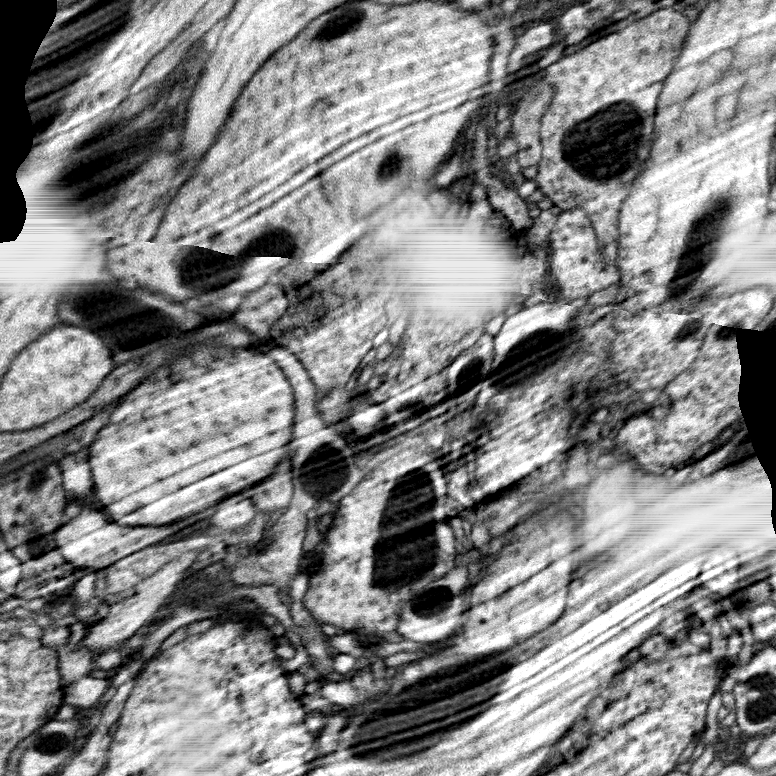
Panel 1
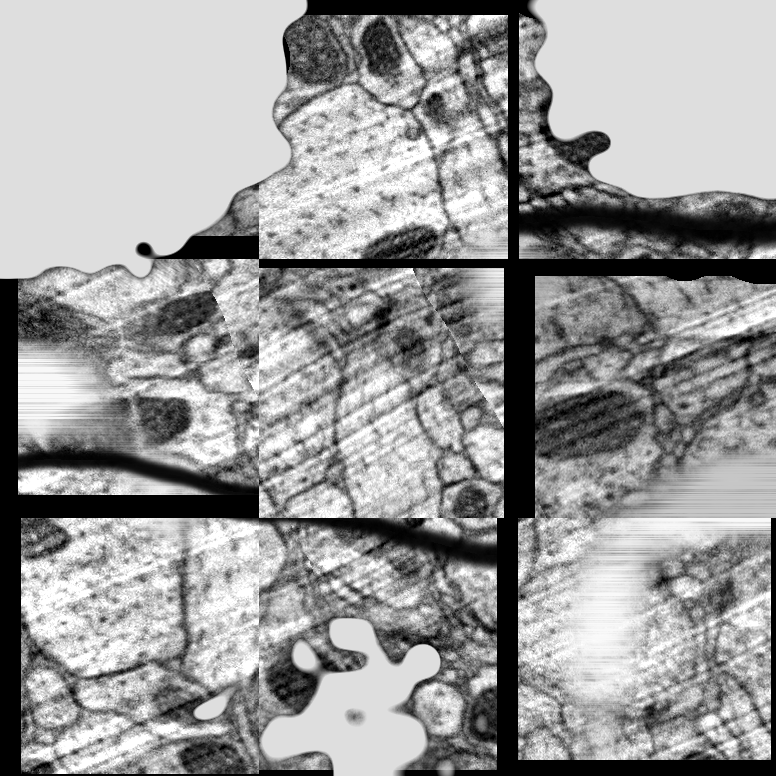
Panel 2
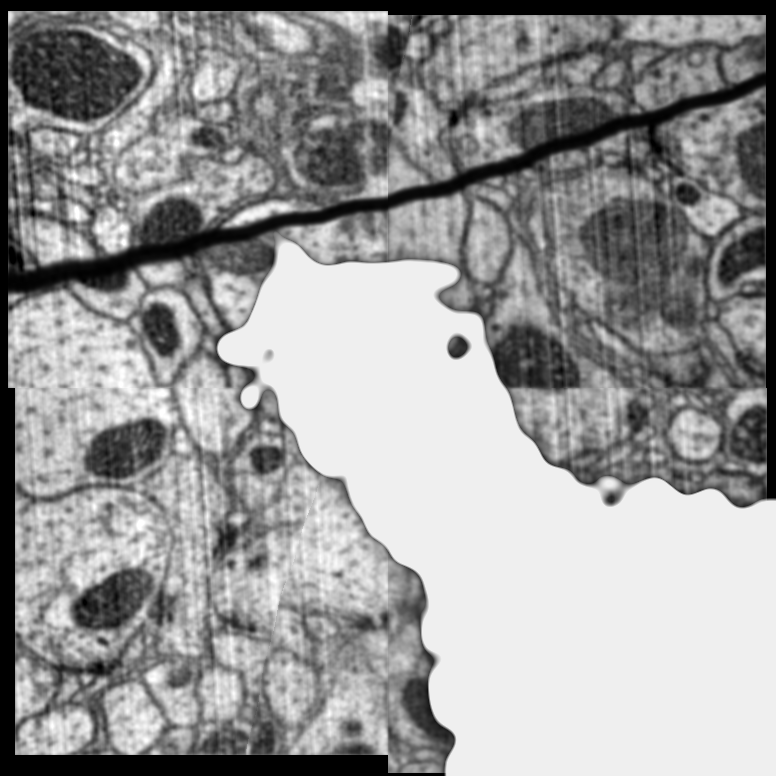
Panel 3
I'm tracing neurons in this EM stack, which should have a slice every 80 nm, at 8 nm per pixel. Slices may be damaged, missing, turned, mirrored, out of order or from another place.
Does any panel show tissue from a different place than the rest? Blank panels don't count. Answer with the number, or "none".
1

